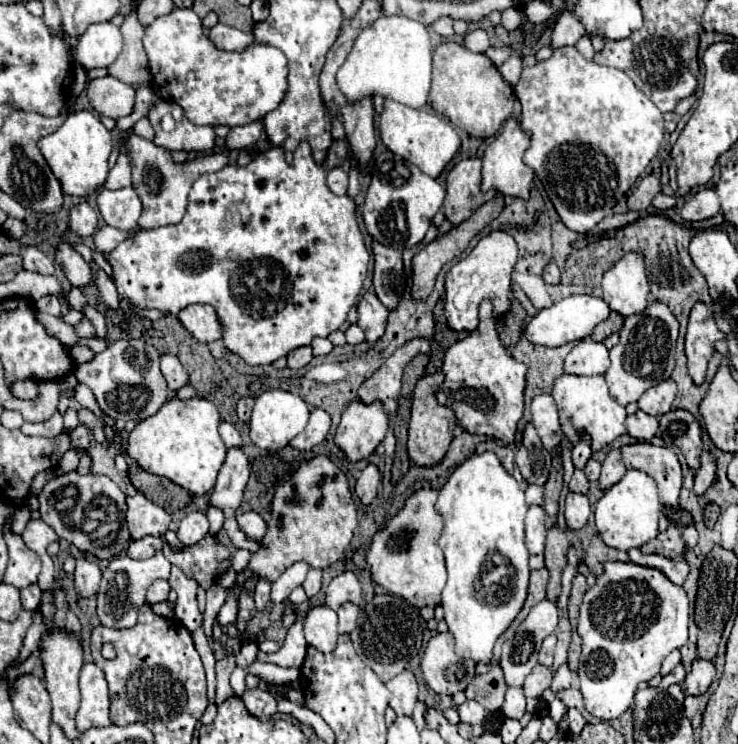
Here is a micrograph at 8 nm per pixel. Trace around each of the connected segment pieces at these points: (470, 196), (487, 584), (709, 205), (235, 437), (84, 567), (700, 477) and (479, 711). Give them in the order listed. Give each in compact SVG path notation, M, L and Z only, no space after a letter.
M461 159L447 175L447 197L443 211L453 225L469 219L477 207L483 205L481 193L481 159Z
M485 451L459 465L439 491L437 509L445 525L439 547L447 563L447 585L441 595L445 621L455 637L455 653L489 665L495 641L519 615L529 585L529 551L525 547L523 519L525 495L495 453Z
M701 189L699 193L695 193L681 209L681 217L685 221L703 221L703 219L711 219L721 211L719 205L719 197L713 189Z
M221 421L221 425L219 425L219 433L221 433L221 437L223 437L223 441L225 441L227 447L241 445L241 435L239 435L239 431L237 431L231 423Z
M79 557L73 575L75 575L75 591L81 597L93 597L97 593L101 581L101 569L95 561L87 557Z
M709 451L701 453L701 469L695 473L695 495L703 495L715 479L715 457Z
M465 701L457 709L461 715L461 722L469 723L469 725L481 725L487 717L487 709L479 705L477 701Z

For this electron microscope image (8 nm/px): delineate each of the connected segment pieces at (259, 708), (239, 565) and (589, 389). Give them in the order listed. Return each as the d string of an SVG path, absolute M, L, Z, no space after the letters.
M245 689L241 699L247 711L259 719L269 719L273 713L277 713L277 699L263 689Z
M237 549L237 553L233 555L233 569L239 573L239 571L243 571L245 567L247 567L247 563L249 563L249 559L251 559L251 553L247 551L247 549Z
M563 373L555 379L551 397L559 407L559 419L563 427L563 437L567 441L567 449L573 449L579 443L579 431L585 431L591 437L591 451L597 453L603 447L611 445L617 437L625 433L625 407L619 405L607 389L603 375L569 375Z

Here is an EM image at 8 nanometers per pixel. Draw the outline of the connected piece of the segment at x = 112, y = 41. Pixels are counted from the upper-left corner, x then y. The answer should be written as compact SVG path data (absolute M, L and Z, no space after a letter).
M111 21L93 23L79 37L77 61L85 69L109 67L121 53L121 47L123 47L123 37L117 25L113 25Z

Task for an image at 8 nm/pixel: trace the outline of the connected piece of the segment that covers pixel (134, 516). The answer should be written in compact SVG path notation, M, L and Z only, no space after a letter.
M137 493L135 497L127 497L127 527L131 533L131 539L141 539L145 535L153 535L153 537L163 537L169 523L171 523L171 515L151 503L149 499L145 499L141 493Z

